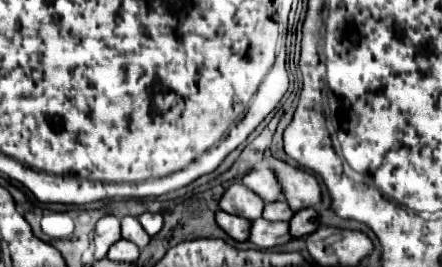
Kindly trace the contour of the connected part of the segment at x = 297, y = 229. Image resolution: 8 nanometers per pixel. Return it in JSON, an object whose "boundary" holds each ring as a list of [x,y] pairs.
{"boundary":[[[301,209],[289,221],[293,237],[307,237],[317,229],[317,211],[315,209]]]}

